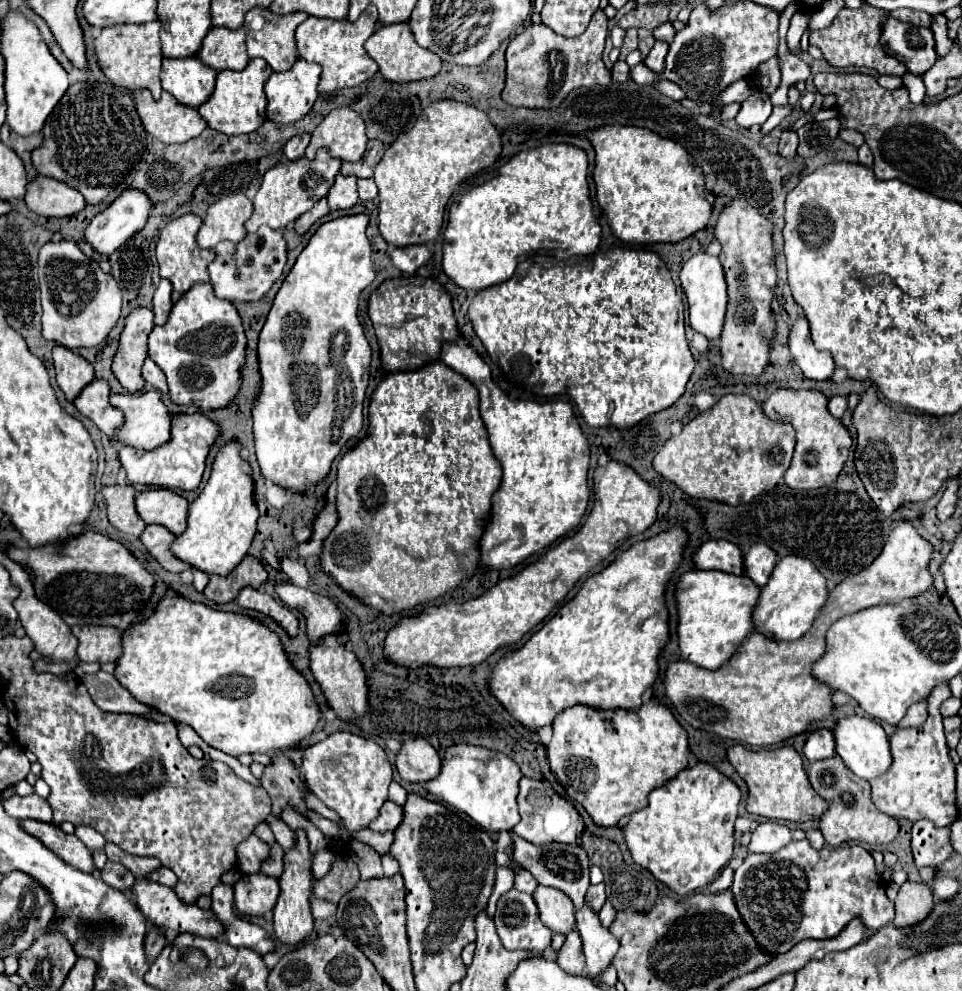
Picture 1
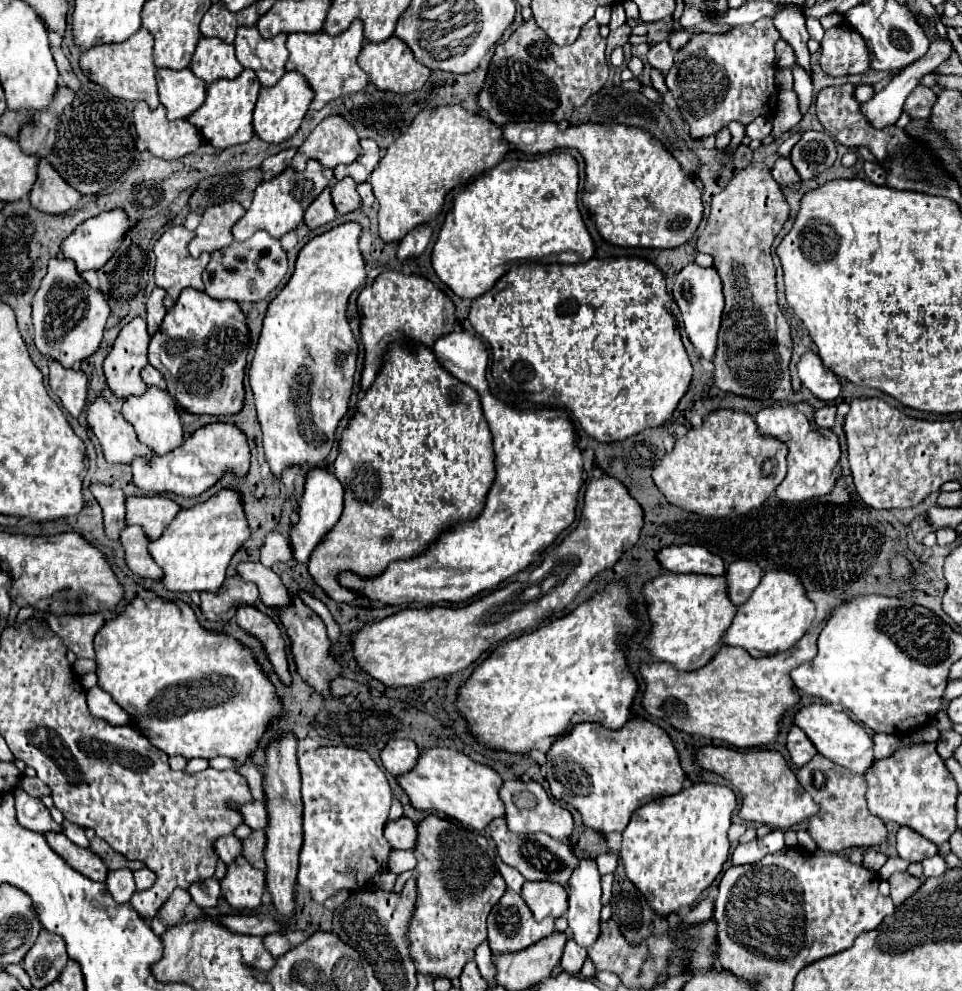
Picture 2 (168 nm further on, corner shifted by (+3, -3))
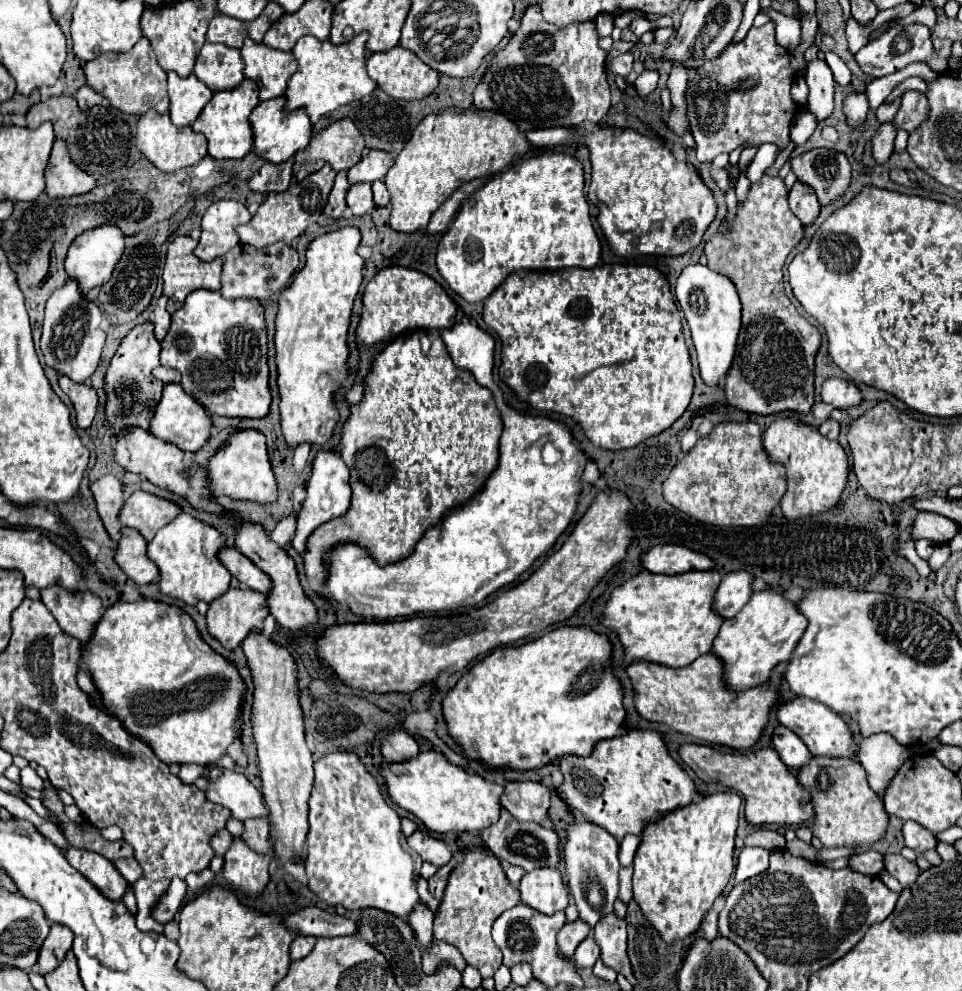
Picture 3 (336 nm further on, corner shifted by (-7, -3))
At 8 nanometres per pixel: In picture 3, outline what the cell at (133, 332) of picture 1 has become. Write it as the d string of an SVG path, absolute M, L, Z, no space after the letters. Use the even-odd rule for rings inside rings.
M152 323L136 325L120 343L116 355L112 357L112 363L106 371L106 419L110 427L114 429L114 435L118 435L124 429L140 427L144 431L150 431L150 419L154 415L154 409L162 397L164 383L152 377L152 369L160 365L158 361L160 343L154 337Z

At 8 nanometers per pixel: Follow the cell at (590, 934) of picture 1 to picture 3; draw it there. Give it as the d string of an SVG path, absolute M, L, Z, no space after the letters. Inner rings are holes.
M572 819L564 825L566 841L562 843L562 861L566 865L564 883L576 901L580 919L594 927L600 917L612 913L614 899L618 897L618 841L602 827L586 819Z

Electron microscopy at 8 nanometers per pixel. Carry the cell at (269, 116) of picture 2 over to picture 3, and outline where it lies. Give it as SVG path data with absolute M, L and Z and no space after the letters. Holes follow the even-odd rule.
M284 97L270 99L264 103L258 103L256 111L250 115L252 123L252 153L268 163L284 163L290 157L294 157L298 151L306 149L310 141L310 119L304 109L296 109L294 113L284 113Z

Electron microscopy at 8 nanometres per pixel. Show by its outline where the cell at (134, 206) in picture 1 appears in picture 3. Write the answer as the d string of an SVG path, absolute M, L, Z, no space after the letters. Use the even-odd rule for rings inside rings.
M96 227L92 231L84 231L82 235L78 235L74 239L74 243L68 249L64 269L66 269L70 279L78 281L80 293L88 295L90 289L104 285L110 279L110 275L112 275L116 263L120 261L122 253L124 253L124 235L118 227Z

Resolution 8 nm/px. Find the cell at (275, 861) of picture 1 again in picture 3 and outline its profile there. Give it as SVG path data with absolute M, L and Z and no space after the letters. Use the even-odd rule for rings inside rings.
M258 817L258 819L246 819L244 821L244 833L242 833L244 843L258 853L268 853L270 849L270 825L268 817Z

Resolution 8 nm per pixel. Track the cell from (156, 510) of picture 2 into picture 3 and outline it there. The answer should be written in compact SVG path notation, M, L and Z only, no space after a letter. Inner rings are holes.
M134 491L120 509L118 519L124 527L140 531L142 537L150 541L156 535L156 531L168 525L178 513L180 507L176 503L150 495L146 491Z

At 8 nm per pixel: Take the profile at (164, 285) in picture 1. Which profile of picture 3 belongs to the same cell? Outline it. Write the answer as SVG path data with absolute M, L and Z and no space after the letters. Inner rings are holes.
M164 295L158 299L158 303L154 307L154 317L152 317L152 325L156 329L156 339L158 341L164 339L164 335L166 335L166 331L170 327L170 313L166 311L166 301L168 299Z

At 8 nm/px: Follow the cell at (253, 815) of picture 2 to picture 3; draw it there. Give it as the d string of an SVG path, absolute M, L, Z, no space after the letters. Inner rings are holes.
M224 769L216 781L210 781L204 793L208 801L230 809L232 817L240 821L268 815L262 795L242 773Z

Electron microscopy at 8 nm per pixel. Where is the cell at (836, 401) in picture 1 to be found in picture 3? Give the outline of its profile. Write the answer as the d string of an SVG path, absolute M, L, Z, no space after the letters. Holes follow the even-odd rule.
M826 419L826 421L818 427L818 431L820 431L824 437L828 437L828 439L838 439L840 423L838 423L838 421L832 421L832 419Z

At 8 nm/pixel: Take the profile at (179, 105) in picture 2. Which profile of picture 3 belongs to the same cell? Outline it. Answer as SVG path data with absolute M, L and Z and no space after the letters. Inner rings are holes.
M168 73L168 97L170 97L170 119L176 127L192 125L204 105L212 99L212 91L200 83L194 75L178 77Z

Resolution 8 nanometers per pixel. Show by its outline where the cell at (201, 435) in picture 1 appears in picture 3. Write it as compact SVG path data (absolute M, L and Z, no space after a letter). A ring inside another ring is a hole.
M246 429L232 435L222 449L210 459L208 465L210 473L210 489L214 497L230 497L242 501L256 501L256 503L274 503L278 499L278 485L272 473L272 465L268 459L266 437L260 431Z

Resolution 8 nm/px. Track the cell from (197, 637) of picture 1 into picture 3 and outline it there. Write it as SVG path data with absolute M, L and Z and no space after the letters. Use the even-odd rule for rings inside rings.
M154 599L114 603L104 611L92 631L92 637L80 649L78 667L92 677L92 683L100 691L108 713L112 713L130 735L150 745L156 757L166 765L210 765L226 753L226 747L234 741L234 735L240 733L234 725L240 715L246 685L236 667L204 643L192 617L176 605L166 605Z

